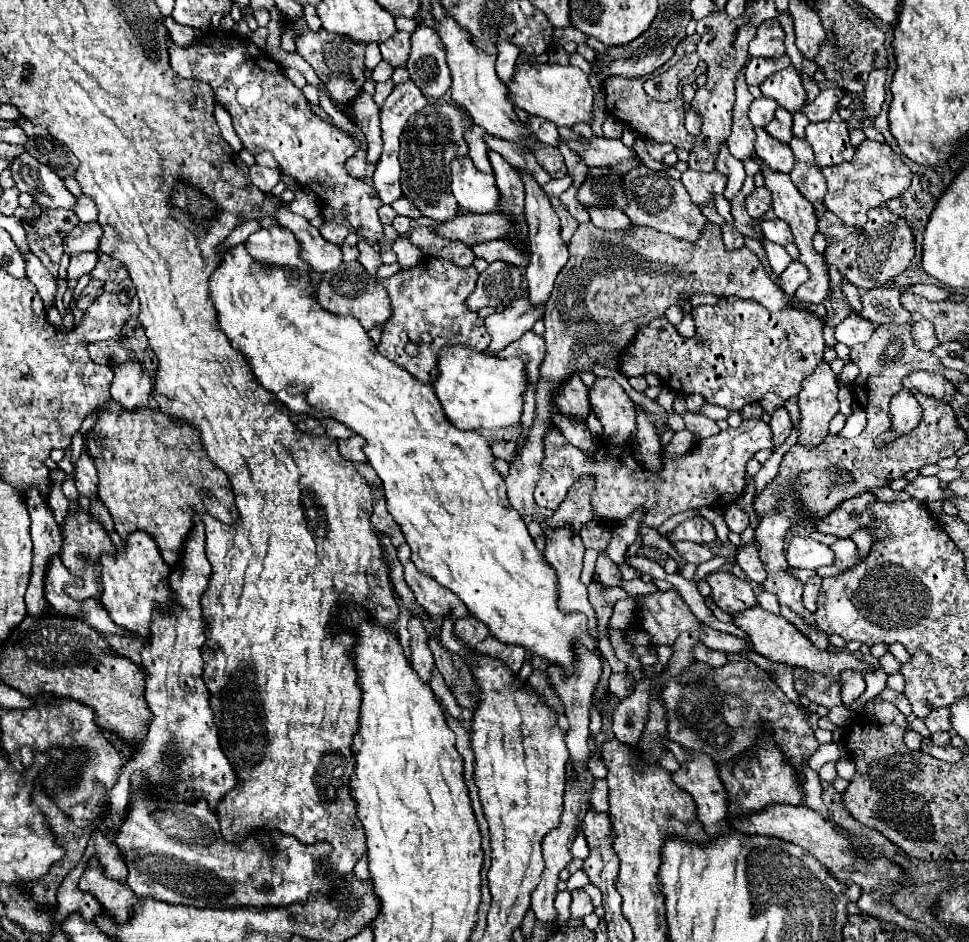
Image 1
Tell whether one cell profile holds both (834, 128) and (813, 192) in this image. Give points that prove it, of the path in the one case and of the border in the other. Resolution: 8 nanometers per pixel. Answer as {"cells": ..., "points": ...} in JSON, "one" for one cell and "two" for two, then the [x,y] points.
{"cells":"two","points":[[805,139],[807,140],[807,143],[810,144],[811,149],[814,151],[816,166],[821,169]]}

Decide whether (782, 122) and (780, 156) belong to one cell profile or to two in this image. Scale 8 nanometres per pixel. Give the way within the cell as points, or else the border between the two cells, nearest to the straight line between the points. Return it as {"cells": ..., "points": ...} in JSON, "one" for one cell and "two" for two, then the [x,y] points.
{"cells":"two","points":[[765,128],[766,132],[768,132],[768,134],[770,134],[770,136],[773,136],[776,140],[779,140],[780,142],[789,143]]}

